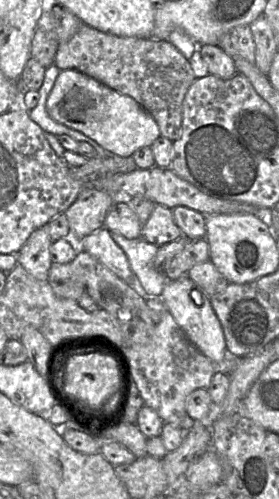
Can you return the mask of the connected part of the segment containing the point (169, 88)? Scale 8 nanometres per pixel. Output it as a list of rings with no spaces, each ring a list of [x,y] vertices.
[[[82,23],[73,36],[59,42],[54,64],[60,70],[80,71],[132,97],[152,115],[160,135],[171,141],[180,137],[183,100],[196,77],[189,60],[168,40],[118,36]]]

